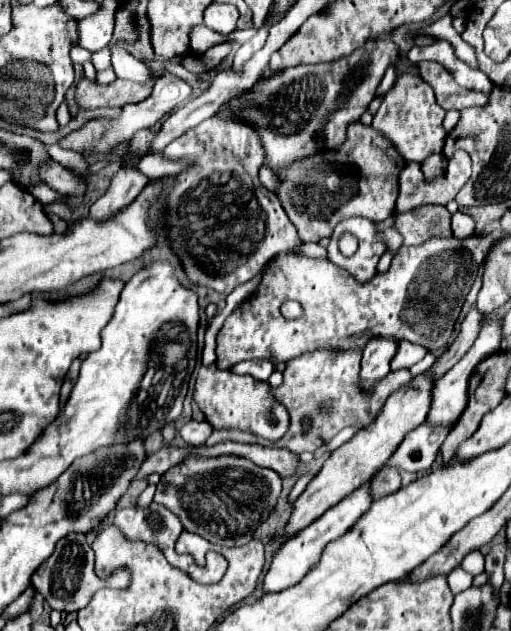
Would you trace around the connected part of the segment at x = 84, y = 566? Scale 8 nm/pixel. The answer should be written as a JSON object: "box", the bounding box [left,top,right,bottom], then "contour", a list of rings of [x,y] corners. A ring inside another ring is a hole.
{"box":[32,532,102,612],"contour":[[[72,532],[64,536],[50,558],[46,558],[40,568],[32,574],[32,586],[46,598],[52,610],[60,612],[78,612],[84,608],[92,594],[102,588],[102,580],[94,572],[94,550],[86,542],[86,534]]]}

